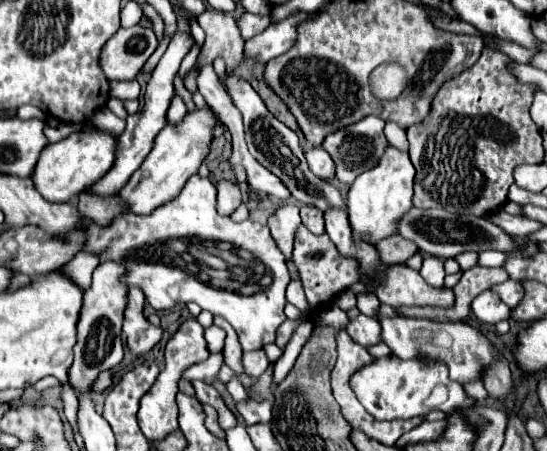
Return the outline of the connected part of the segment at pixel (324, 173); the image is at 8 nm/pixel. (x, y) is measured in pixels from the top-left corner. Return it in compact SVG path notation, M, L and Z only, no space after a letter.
M316 147L316 149L306 151L306 159L308 159L310 171L316 177L320 177L324 181L332 181L336 177L336 163L332 161L330 153L324 147Z

